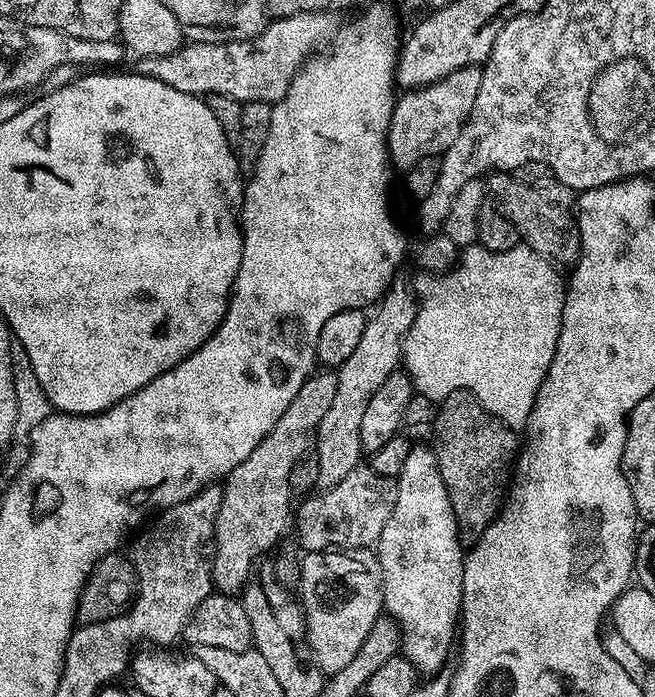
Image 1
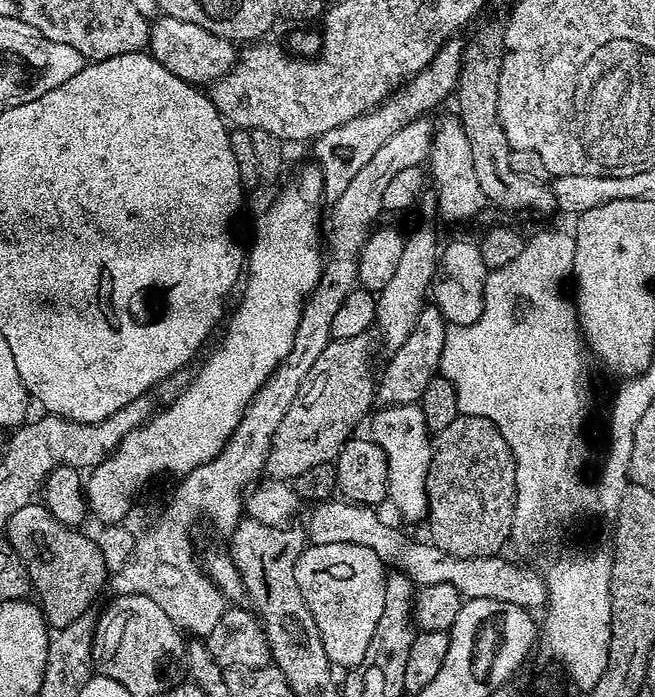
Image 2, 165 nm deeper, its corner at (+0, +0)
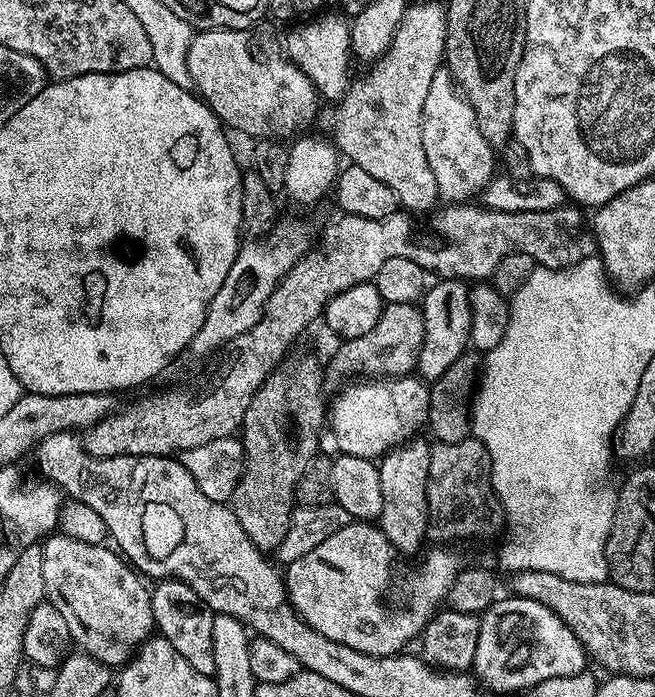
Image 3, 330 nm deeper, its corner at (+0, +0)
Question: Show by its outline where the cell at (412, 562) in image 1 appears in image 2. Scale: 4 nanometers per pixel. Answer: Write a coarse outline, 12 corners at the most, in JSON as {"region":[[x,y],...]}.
{"region":[[419,403],[371,417],[388,455],[388,500],[406,519],[429,512],[432,436]]}

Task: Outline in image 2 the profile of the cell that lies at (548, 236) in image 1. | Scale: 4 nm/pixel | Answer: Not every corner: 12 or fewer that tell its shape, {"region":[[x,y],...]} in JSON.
{"region":[[504,28],[465,43],[454,100],[474,174],[504,212],[557,211],[547,183],[510,166],[498,114]]}

